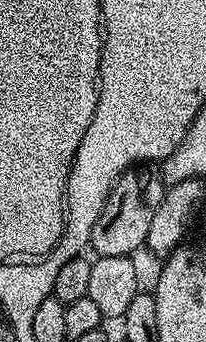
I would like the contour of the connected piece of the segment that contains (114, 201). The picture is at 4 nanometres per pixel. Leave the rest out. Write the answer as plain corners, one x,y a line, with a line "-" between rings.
134,165
115,181
103,205
103,213
99,213
99,221
95,221
95,229
91,233
91,247
97,250
98,256
132,256
133,251
146,246
145,238
151,229
151,217
155,217
166,188
160,174
151,168
149,165

